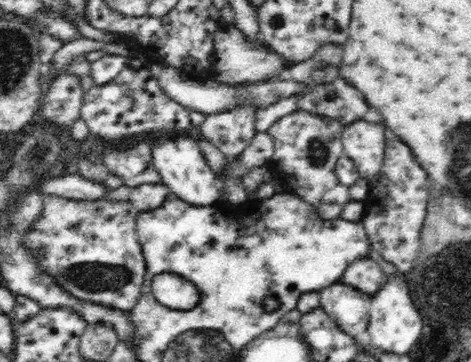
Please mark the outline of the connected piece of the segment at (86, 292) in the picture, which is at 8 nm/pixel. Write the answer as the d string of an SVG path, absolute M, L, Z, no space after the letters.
M43 196L43 213L23 235L23 244L37 256L39 266L63 290L83 301L117 310L131 310L139 301L145 277L135 217L139 210L128 202L69 200Z

